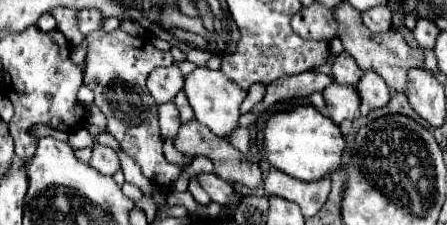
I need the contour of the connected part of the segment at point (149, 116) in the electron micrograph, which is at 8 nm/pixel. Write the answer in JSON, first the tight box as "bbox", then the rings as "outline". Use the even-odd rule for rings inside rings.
{"bbox":[83,29,181,189],"outline":[[[121,29],[111,33],[93,31],[87,35],[87,55],[91,57],[91,71],[83,75],[83,83],[95,93],[95,105],[107,117],[109,133],[121,143],[121,149],[141,167],[143,175],[157,187],[167,189],[181,173],[179,165],[173,165],[163,155],[163,139],[159,137],[157,103],[145,87],[147,75],[155,67],[173,65],[171,53],[155,49],[147,39],[125,35]]]}

